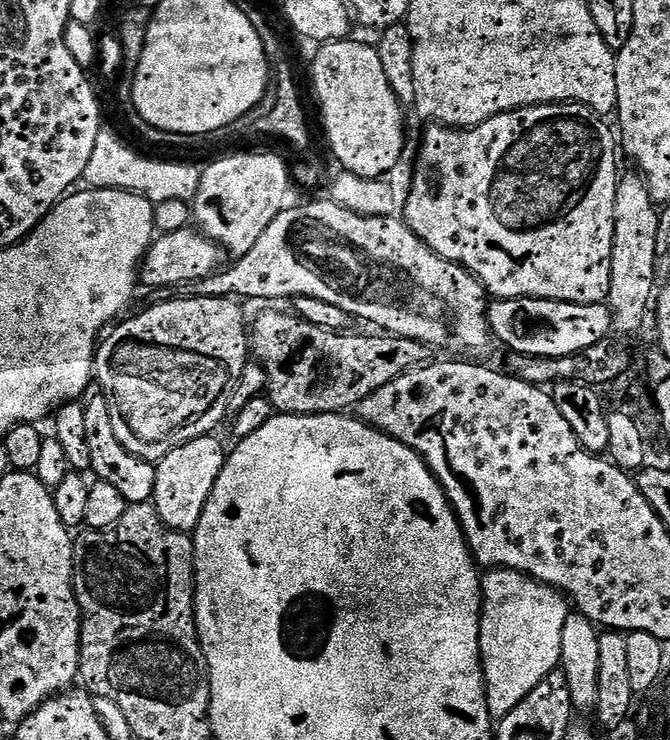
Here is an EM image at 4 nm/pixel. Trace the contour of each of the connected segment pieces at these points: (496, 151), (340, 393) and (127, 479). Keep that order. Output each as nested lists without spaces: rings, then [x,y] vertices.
[[[571,102],[566,104],[535,104],[529,108],[515,108],[509,112],[498,114],[494,118],[490,118],[486,122],[482,122],[473,128],[452,128],[435,122],[427,125],[428,129],[424,132],[424,145],[420,148],[420,156],[429,164],[430,167],[436,168],[436,176],[440,179],[440,185],[437,186],[436,192],[428,192],[428,180],[424,176],[420,176],[412,184],[412,193],[409,194],[408,200],[406,196],[406,203],[402,208],[402,216],[406,221],[412,232],[424,244],[428,244],[440,256],[447,260],[453,260],[462,268],[468,269],[473,276],[480,279],[480,283],[484,285],[485,289],[493,297],[501,300],[514,300],[517,296],[537,296],[543,300],[565,300],[566,302],[578,302],[579,304],[602,304],[607,301],[608,291],[612,288],[612,255],[614,254],[614,232],[616,230],[616,187],[620,185],[621,173],[616,172],[616,148],[618,152],[618,136],[612,128],[607,124],[605,117],[599,112],[595,112],[593,108],[588,108],[584,104],[573,104]]]
[[[272,306],[256,320],[250,344],[268,376],[266,395],[277,413],[317,416],[323,412],[355,409],[367,396],[388,385],[402,373],[431,363],[436,350],[414,338],[376,334],[351,336],[348,330],[333,330],[305,320],[295,311],[279,312]]]
[[[107,395],[91,396],[87,397],[89,400],[88,402],[86,400],[83,407],[92,459],[91,471],[96,472],[95,479],[110,482],[110,486],[116,487],[122,493],[122,498],[128,500],[129,505],[149,503],[154,494],[156,464],[144,459],[143,456],[137,456],[131,447],[127,448],[120,441],[120,436],[116,433],[117,421],[114,419],[114,408],[109,397]]]

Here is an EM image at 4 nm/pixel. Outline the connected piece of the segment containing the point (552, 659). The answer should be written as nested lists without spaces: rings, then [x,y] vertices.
[[[511,568],[489,571],[482,580],[482,611],[480,614],[480,663],[484,666],[484,683],[488,689],[488,708],[493,717],[510,714],[534,686],[538,686],[552,672],[560,668],[562,654],[562,626],[570,615],[570,604],[557,589],[514,572]]]

